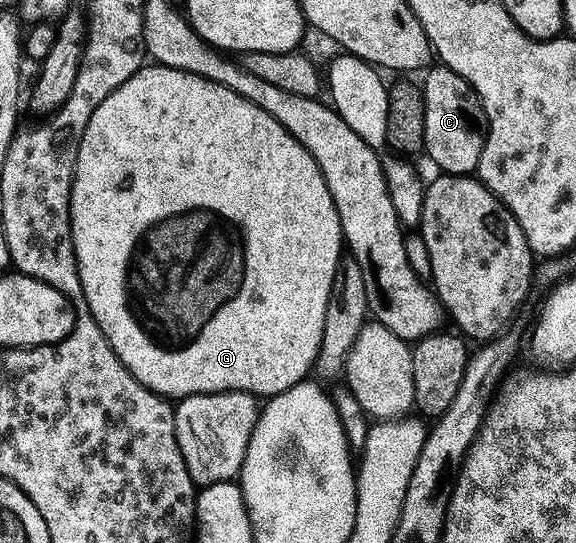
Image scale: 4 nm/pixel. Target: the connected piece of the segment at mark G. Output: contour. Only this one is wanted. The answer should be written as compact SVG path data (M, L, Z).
M156 62L143 66L131 78L127 78L127 82L123 82L123 86L119 86L119 90L115 90L111 94L107 94L107 98L103 98L99 110L95 110L95 114L91 114L91 122L87 122L87 130L83 130L83 142L79 146L79 158L75 166L73 189L69 199L69 221L73 231L73 249L77 255L79 278L90 314L95 318L99 330L103 330L103 334L107 338L111 350L119 358L119 362L123 362L123 366L140 384L156 392L157 395L166 398L174 398L173 396L184 398L212 392L250 392L252 396L268 398L278 396L280 392L285 392L291 386L302 383L314 369L317 351L319 351L323 338L323 322L328 294L331 293L332 279L337 273L337 266L343 257L343 237L339 214L335 210L333 199L323 182L323 174L319 170L315 158L311 158L311 154L307 154L305 147L282 124L275 122L275 118L271 118L271 114L267 114L267 110L247 102L247 98L235 94L235 90L227 90L227 86L219 86L207 78L199 78L190 72L168 68Z

